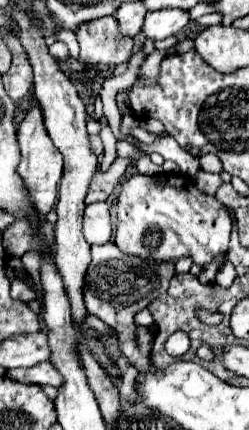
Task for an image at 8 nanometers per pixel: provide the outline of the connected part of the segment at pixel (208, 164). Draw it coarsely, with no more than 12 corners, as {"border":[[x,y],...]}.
{"border":[[214,154],[200,156],[200,168],[222,172],[222,162]]}

